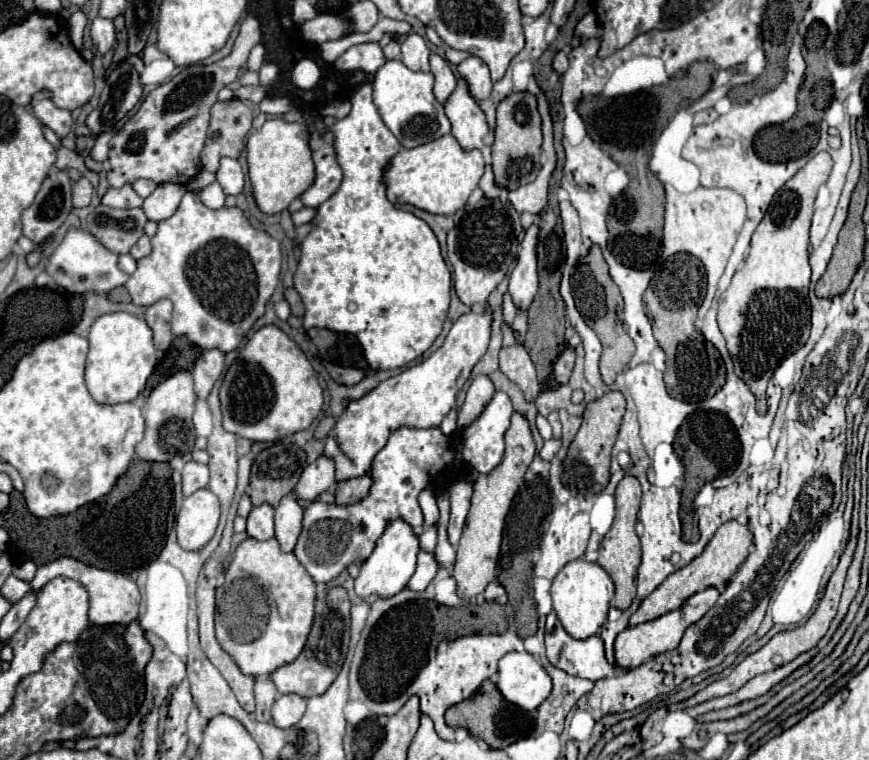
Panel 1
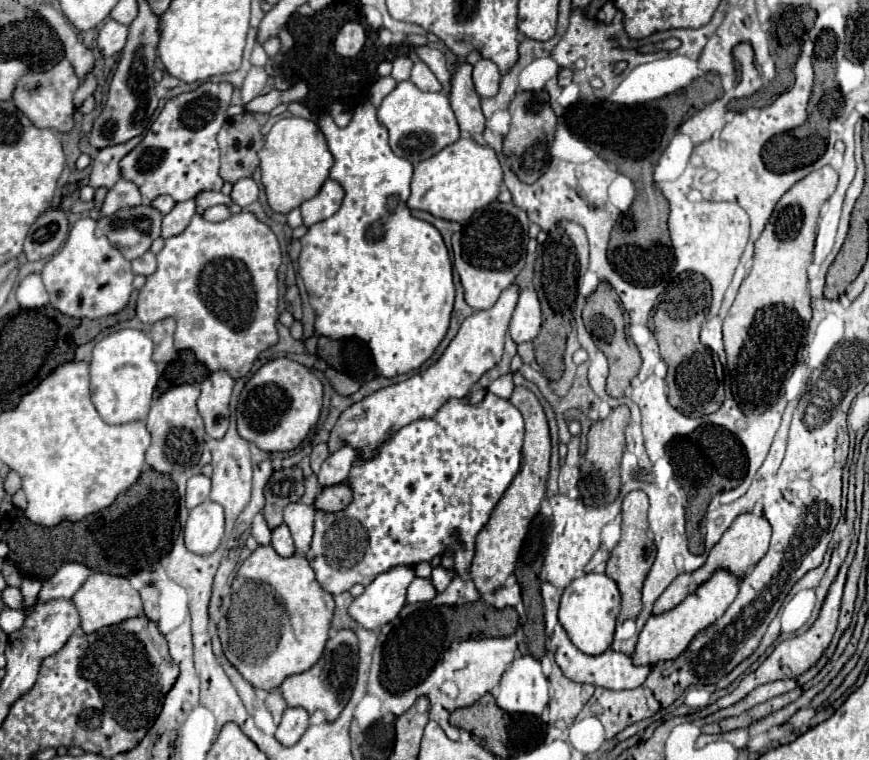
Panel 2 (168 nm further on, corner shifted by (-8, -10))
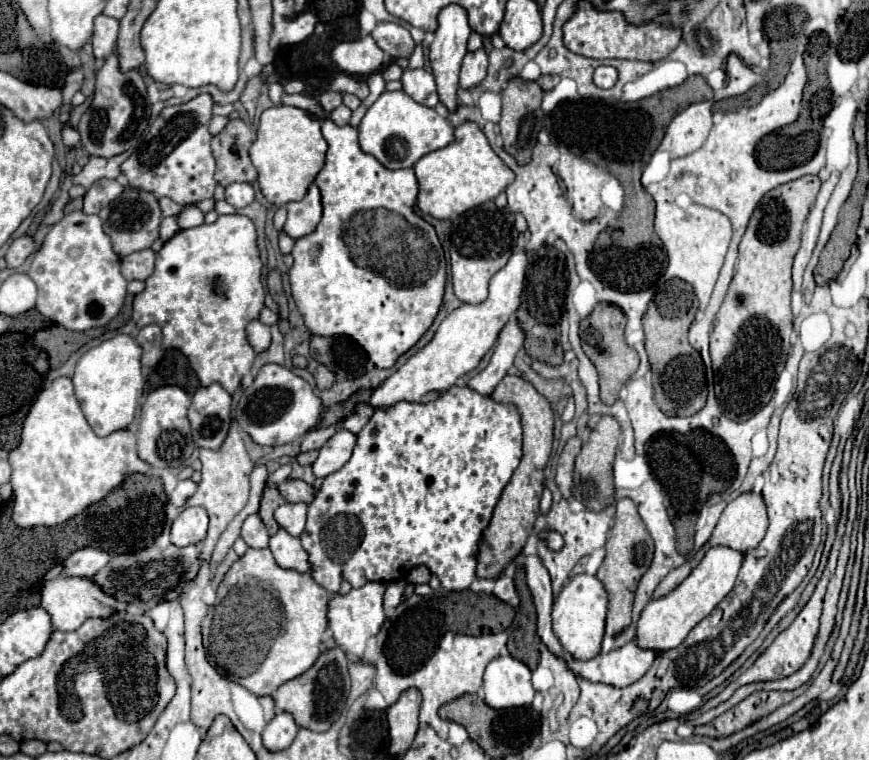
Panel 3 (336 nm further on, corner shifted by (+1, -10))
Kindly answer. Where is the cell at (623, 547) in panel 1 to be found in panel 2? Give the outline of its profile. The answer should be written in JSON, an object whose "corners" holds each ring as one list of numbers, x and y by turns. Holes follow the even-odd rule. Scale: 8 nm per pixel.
{"corners":[[633,490,623,498,623,528,621,528,621,540,613,548,611,558,607,562,607,576,613,578,621,590,621,620,637,618,641,612,641,588,643,580,649,574,649,568,655,560,655,544,647,538,647,508,649,500,643,490]]}

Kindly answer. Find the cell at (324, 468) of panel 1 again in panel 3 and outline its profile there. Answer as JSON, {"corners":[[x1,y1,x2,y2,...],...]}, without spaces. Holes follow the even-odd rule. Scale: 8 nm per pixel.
{"corners":[[340,428,336,434,320,448,320,454,316,462,312,464,312,470,318,478,326,478,328,474,340,470,352,456,352,448,356,444,356,434]]}

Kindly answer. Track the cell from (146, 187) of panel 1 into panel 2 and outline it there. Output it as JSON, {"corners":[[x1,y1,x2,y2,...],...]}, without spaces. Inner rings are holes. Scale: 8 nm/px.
{"corners":[[157,196,153,202,151,202,153,208,157,208,161,214,167,214,173,206,175,206,175,200,171,196]]}

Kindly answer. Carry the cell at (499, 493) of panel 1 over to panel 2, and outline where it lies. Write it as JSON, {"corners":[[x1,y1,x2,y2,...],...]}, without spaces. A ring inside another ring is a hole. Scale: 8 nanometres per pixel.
{"corners":[[517,386,509,398,519,412,525,418,525,442,523,442,523,460,521,460,521,470,497,502,497,506,491,512,489,522,479,530,477,540,475,540,475,556,469,568,469,576,477,588,479,594,495,592,499,590,505,580,511,576,515,570,515,562,523,544,523,538,527,534,527,528,533,520,533,516,539,512,539,504,545,496,545,482,549,474,549,454,551,454,551,438,549,438,549,428,547,428,547,418,543,414,543,408,539,400,535,398,533,392,527,388]]}

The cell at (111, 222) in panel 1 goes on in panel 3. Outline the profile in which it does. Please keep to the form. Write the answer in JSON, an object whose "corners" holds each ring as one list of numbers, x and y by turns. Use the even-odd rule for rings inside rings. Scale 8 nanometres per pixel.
{"corners":[[124,188,124,192,114,202,110,202,106,208,100,210,100,218,106,234,112,238,114,252,122,258,152,246,152,242,158,238,162,212,158,206,158,198,152,192,144,192,138,188]]}

